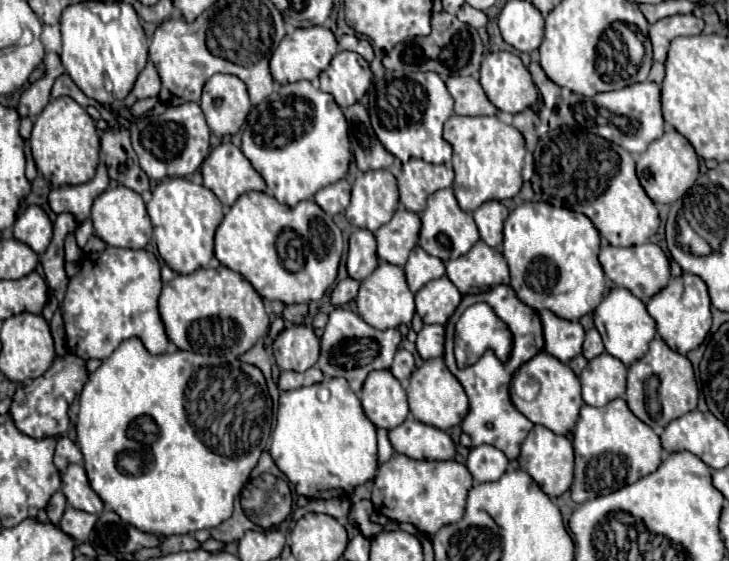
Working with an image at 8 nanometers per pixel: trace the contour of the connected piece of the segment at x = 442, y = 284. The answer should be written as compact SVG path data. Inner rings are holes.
M442 276L438 280L428 282L416 294L416 312L424 324L446 324L460 304L462 294L454 290L454 284Z

